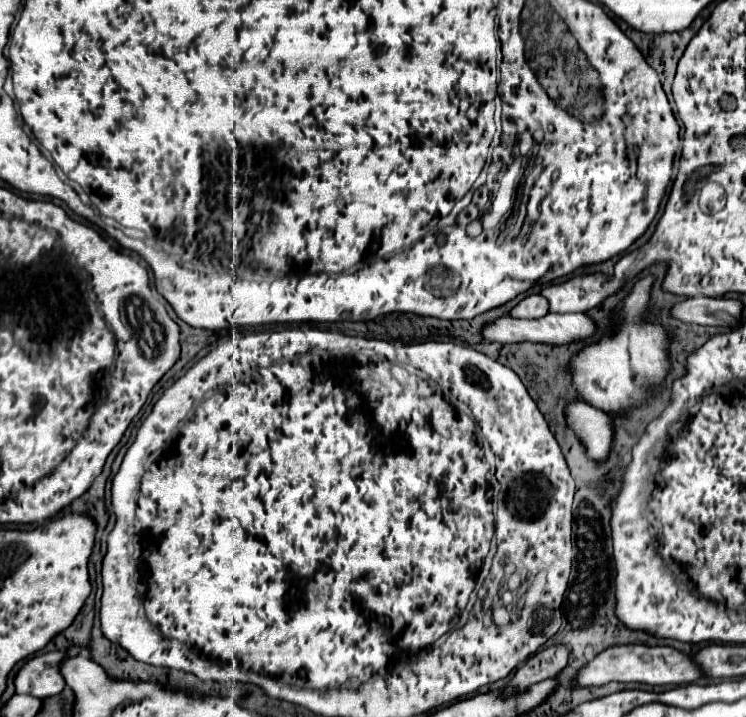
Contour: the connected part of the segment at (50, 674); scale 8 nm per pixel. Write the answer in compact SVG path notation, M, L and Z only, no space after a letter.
M47 652L27 660L15 676L15 692L41 700L59 694L63 690L63 678L57 670L61 660L65 660L63 652Z

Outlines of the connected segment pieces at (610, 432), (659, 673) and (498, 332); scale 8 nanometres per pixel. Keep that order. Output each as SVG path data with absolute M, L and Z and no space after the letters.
M571 400L565 406L565 422L581 442L585 456L591 462L609 460L615 438L615 424L611 416L605 416L601 410L595 410L581 400Z
M619 644L609 646L593 660L583 664L573 676L571 688L587 688L587 686L605 686L609 682L639 682L649 686L665 686L665 684L691 684L699 680L701 674L693 666L687 654L677 652L671 646L641 646L641 644Z
M547 314L539 320L517 320L511 316L501 316L489 324L483 326L481 338L483 342L545 342L545 344L567 344L571 340L583 340L587 336L595 334L593 322L585 314Z

